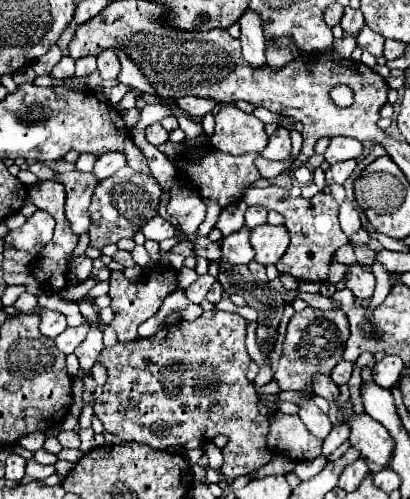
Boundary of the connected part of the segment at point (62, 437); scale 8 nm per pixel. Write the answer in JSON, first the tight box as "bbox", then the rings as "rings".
{"bbox":[57,431,79,447],"rings":[[[59,431],[57,439],[63,447],[79,447],[79,435],[75,431]]]}

